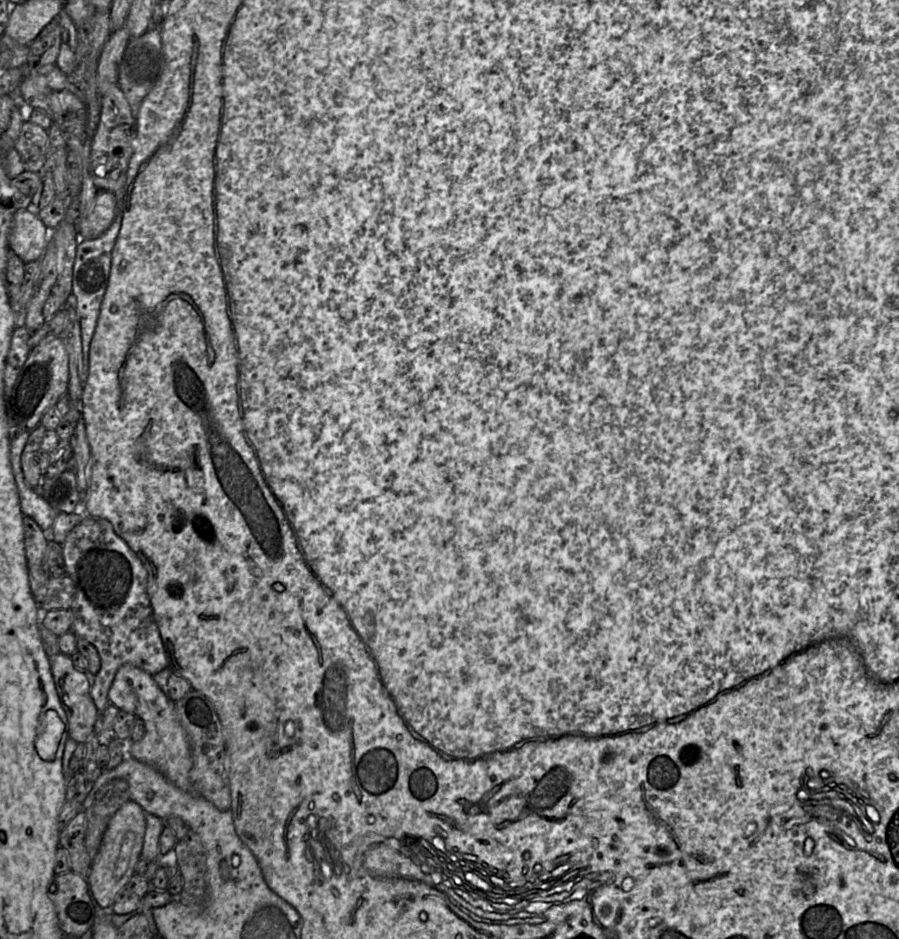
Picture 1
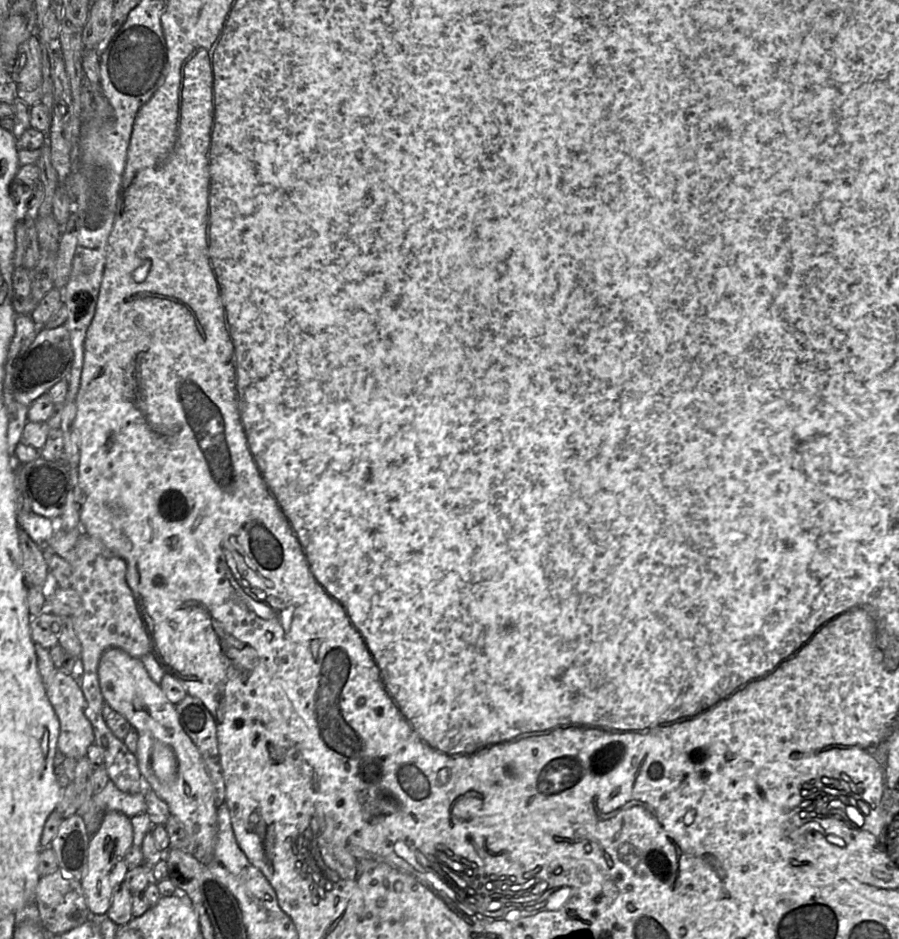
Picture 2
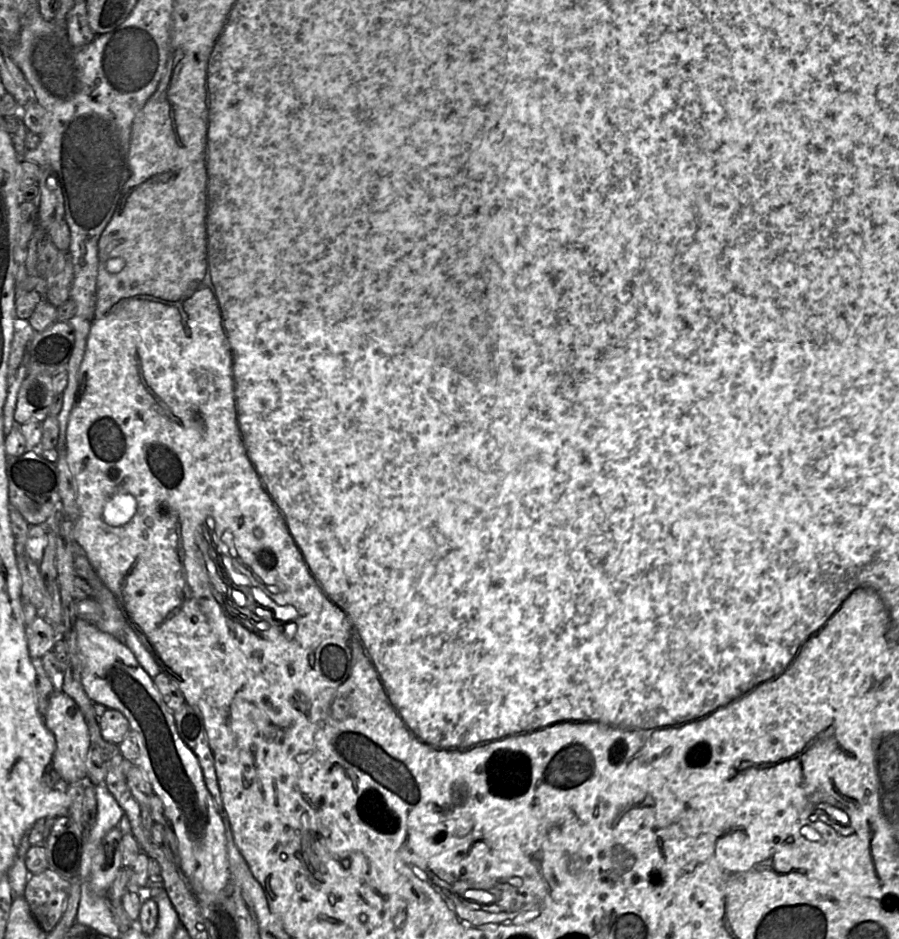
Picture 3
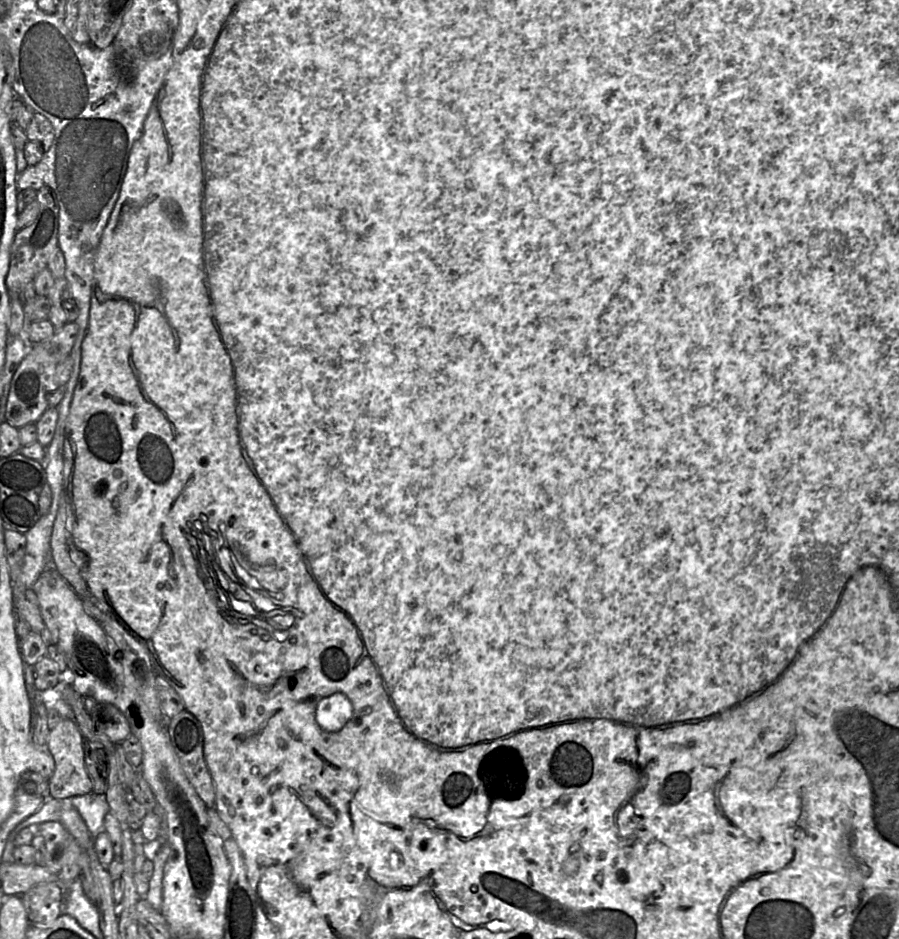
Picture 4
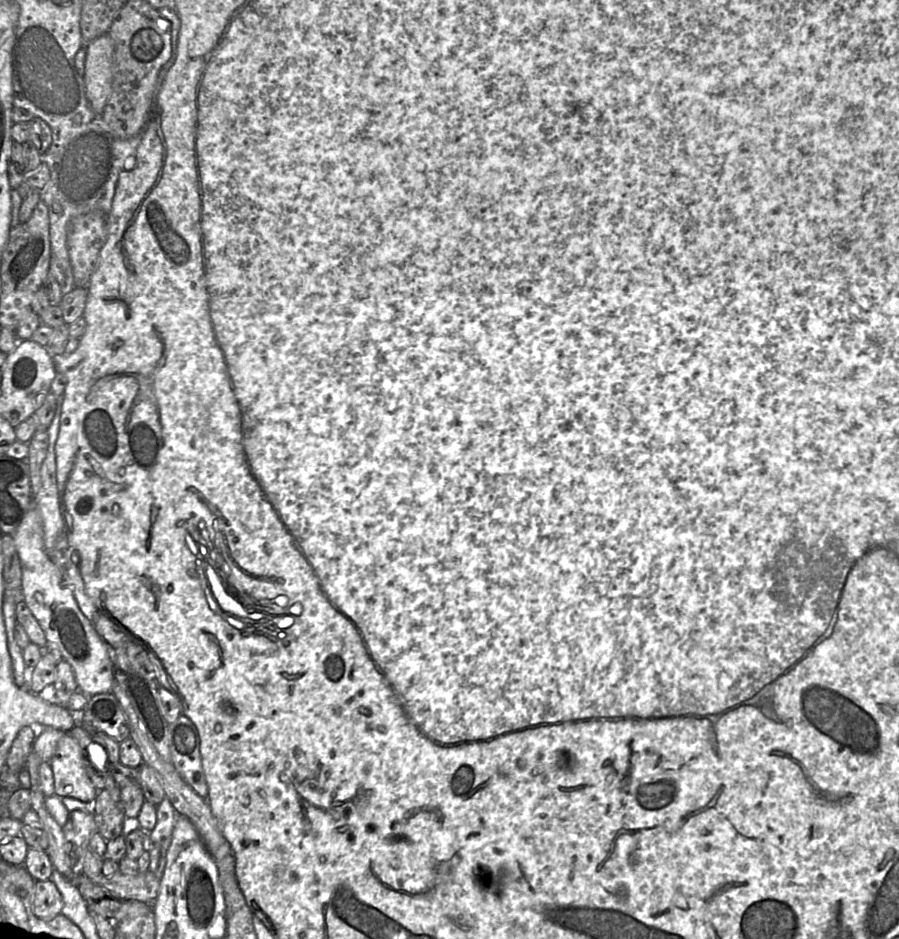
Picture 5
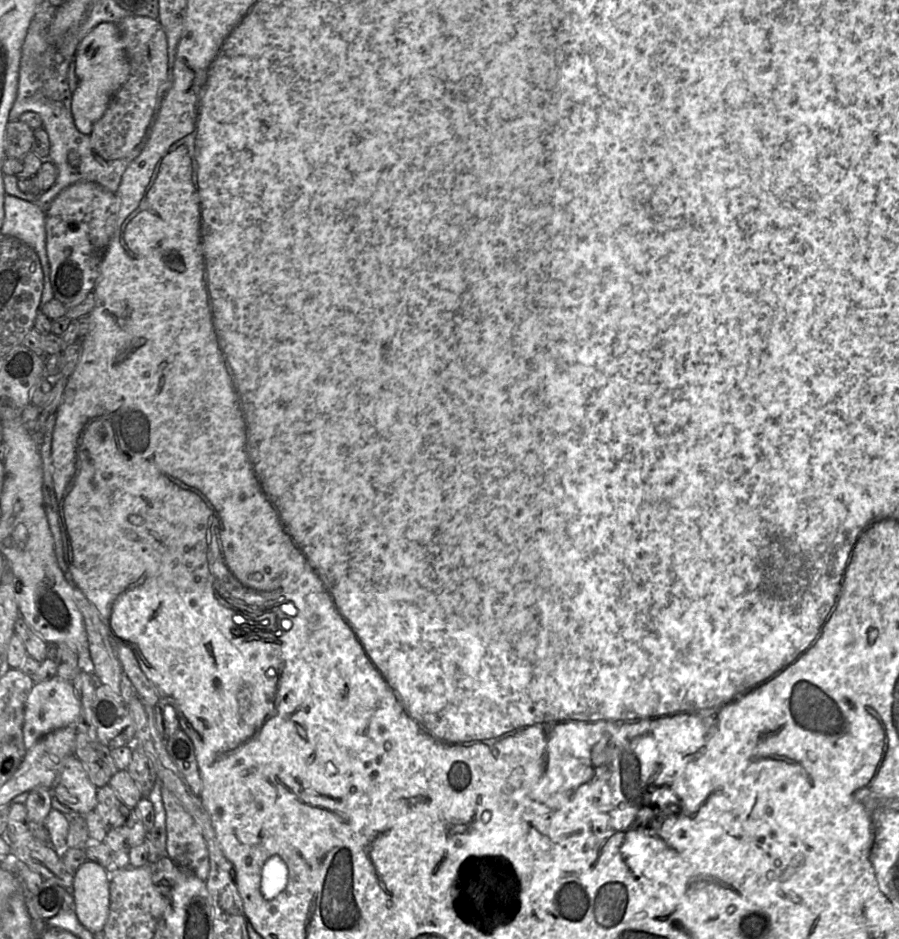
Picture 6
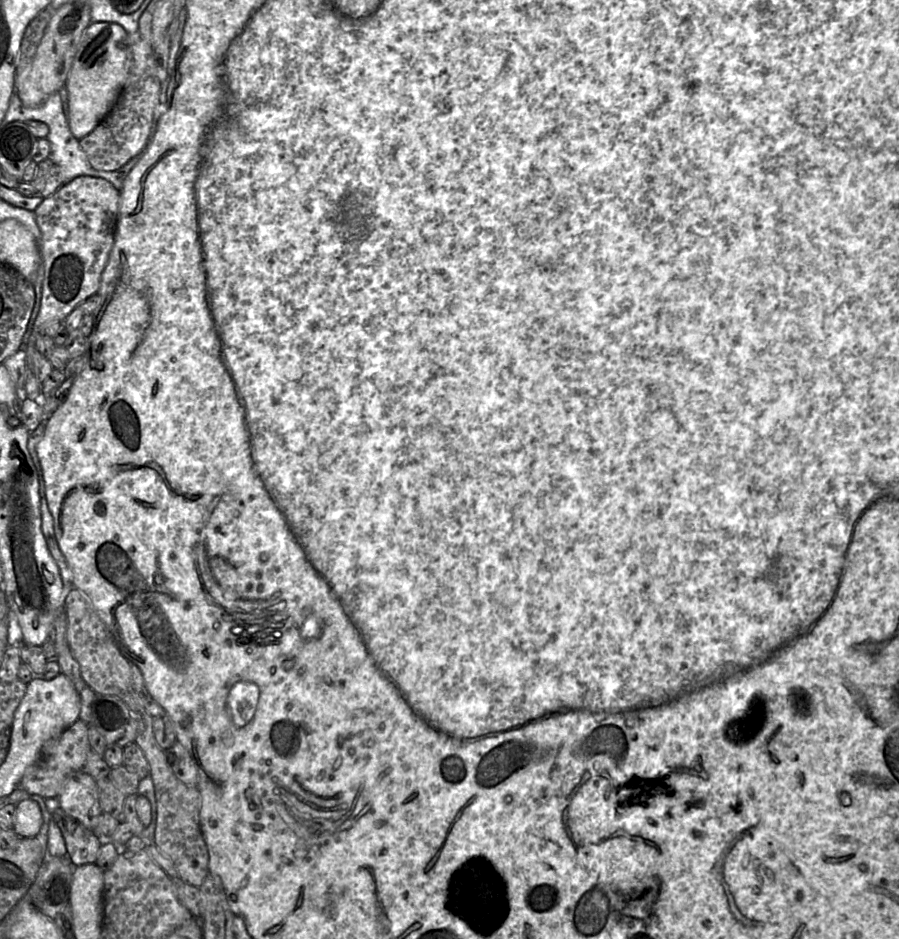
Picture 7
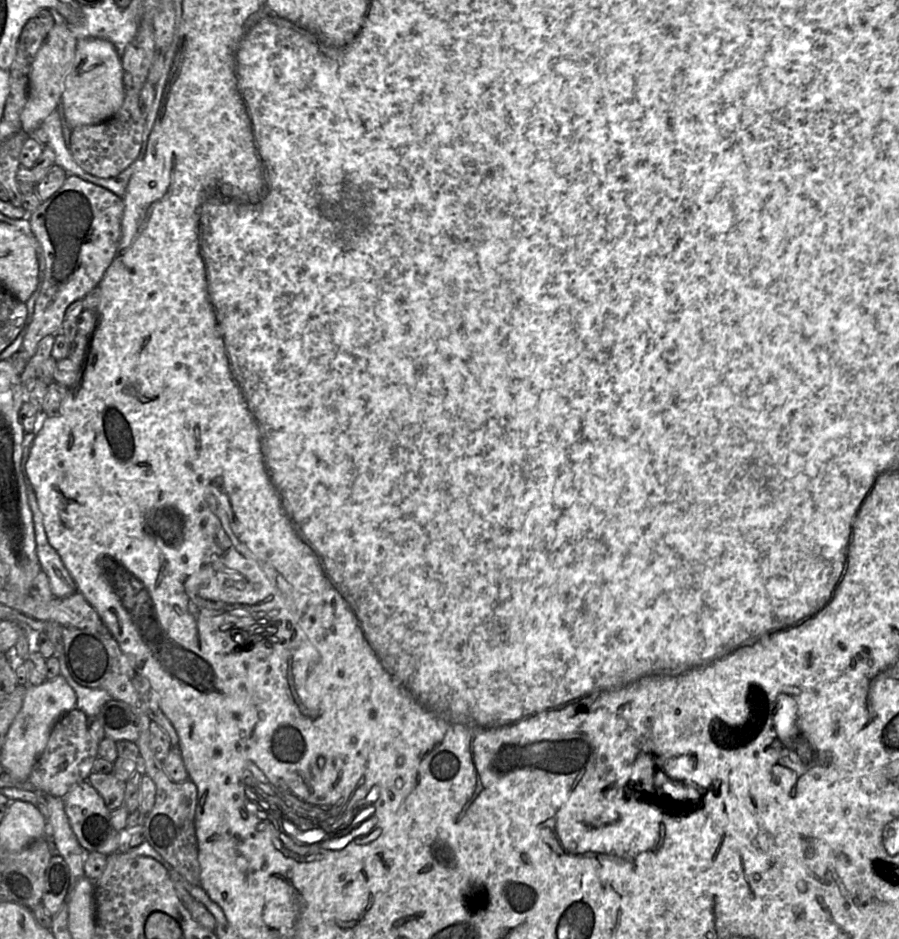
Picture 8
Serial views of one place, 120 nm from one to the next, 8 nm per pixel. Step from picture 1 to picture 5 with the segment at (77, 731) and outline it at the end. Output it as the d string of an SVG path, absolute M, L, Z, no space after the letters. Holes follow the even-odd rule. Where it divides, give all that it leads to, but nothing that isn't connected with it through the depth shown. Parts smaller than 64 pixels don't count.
M69 732L58 741L49 762L54 778L54 795L92 804L98 790L88 777L81 748Z

